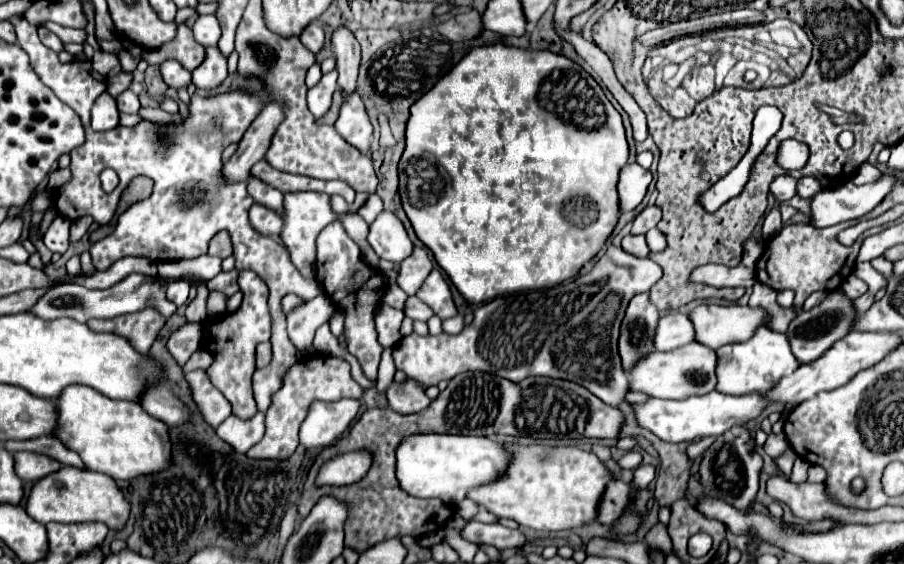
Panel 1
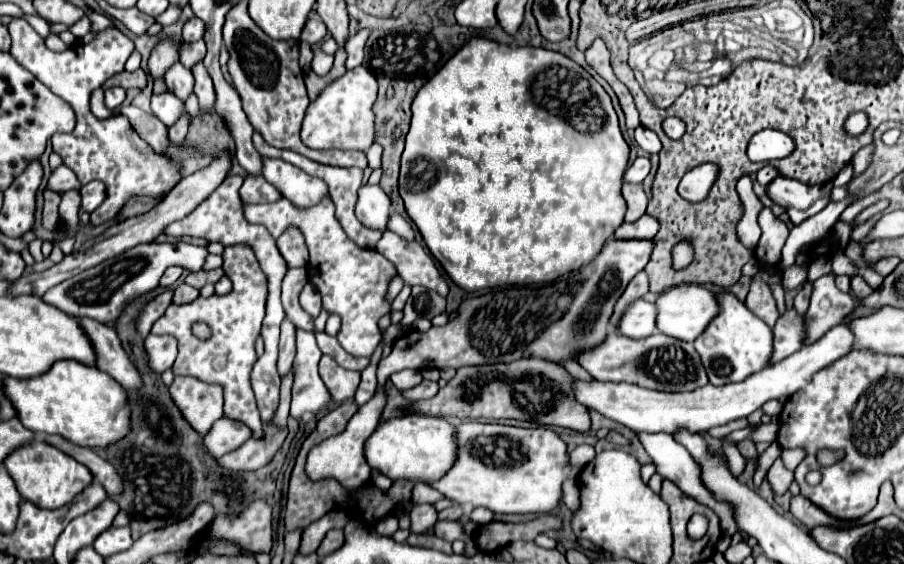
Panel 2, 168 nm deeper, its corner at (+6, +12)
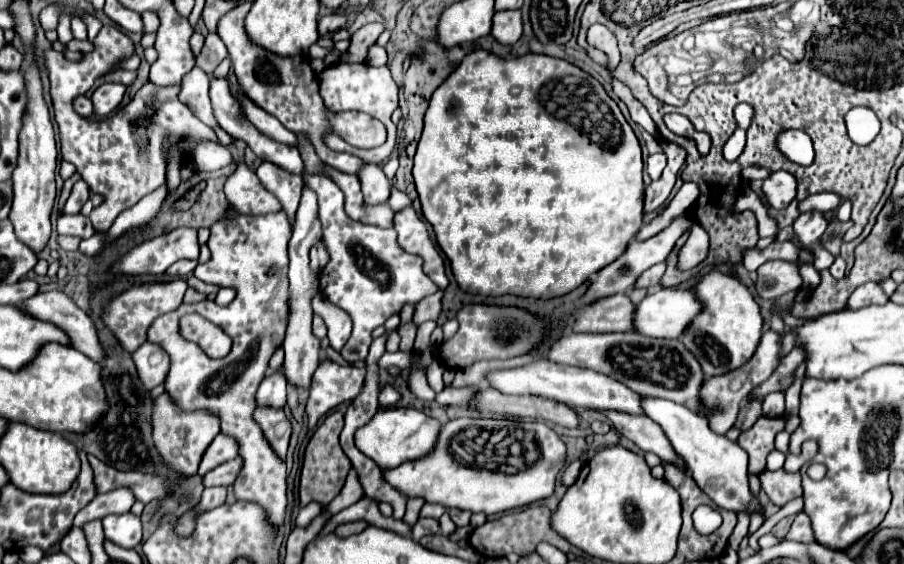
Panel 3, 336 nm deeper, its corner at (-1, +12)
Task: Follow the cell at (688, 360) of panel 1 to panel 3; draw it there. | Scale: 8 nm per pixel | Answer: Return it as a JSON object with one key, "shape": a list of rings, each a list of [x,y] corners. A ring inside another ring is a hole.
{"shape":[[[569,332],[559,336],[551,344],[549,360],[557,364],[569,364],[589,368],[599,374],[607,374],[635,392],[645,396],[665,398],[671,402],[687,402],[699,396],[703,386],[703,370],[697,358],[685,348],[681,340],[659,340],[635,332],[593,334],[593,332]]]}

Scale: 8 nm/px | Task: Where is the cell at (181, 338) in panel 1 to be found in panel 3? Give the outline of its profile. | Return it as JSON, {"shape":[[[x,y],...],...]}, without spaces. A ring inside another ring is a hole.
{"shape":[[[145,342],[143,346],[139,346],[133,352],[133,356],[135,356],[135,366],[139,372],[139,378],[147,390],[155,388],[157,384],[161,384],[167,378],[171,358],[167,356],[167,352],[163,348],[159,348],[159,344]]]}

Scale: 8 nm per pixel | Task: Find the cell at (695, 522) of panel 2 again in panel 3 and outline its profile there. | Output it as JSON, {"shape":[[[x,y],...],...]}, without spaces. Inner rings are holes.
{"shape":[[[699,506],[693,512],[693,524],[699,534],[711,534],[721,526],[721,514],[711,506]]]}

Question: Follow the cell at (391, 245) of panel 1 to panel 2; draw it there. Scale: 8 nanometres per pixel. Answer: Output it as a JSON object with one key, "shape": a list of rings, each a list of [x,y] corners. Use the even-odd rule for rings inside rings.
{"shape":[[[362,184],[358,198],[360,204],[356,202],[356,218],[360,218],[360,222],[368,228],[386,230],[386,222],[390,218],[390,198],[384,194],[384,190],[378,184]]]}

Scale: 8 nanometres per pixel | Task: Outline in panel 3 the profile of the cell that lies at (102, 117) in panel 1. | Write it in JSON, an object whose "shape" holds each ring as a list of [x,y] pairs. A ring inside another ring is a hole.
{"shape":[[[77,96],[75,102],[73,102],[73,108],[75,108],[77,114],[81,114],[85,118],[93,116],[93,104],[91,104],[91,100],[87,96]]]}

